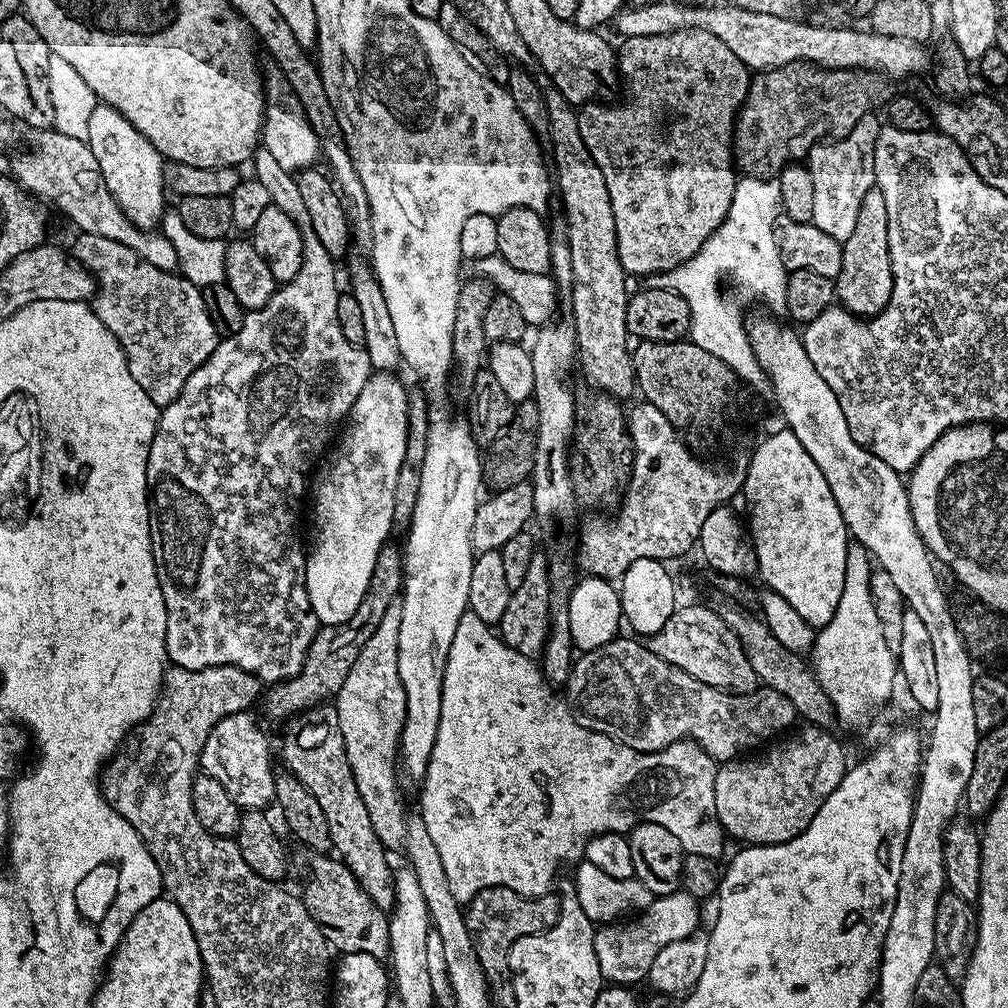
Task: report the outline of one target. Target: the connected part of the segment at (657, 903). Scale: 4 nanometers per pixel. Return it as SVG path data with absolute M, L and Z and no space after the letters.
M681 890L668 896L655 897L647 910L631 918L597 927L594 954L598 954L601 977L612 986L636 986L639 980L647 977L650 965L662 946L670 946L670 942L697 935L700 908L701 905L689 892Z

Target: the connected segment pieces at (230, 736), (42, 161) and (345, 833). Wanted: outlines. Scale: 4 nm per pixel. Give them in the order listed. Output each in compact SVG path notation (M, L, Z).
M251 711L230 714L210 730L210 738L206 738L206 746L200 755L199 767L203 775L218 778L222 782L226 794L234 798L241 808L267 809L276 799L274 790L274 767L272 756L268 753L268 736L260 729L258 721L252 717Z
M54 128L29 129L27 134L30 152L16 157L13 155L10 160L11 175L25 192L41 201L53 200L57 208L72 220L73 226L80 228L76 230L81 233L98 234L98 238L122 242L122 246L134 250L150 262L150 266L158 266L158 270L167 272L177 271L178 255L167 238L134 226L134 222L130 222L130 218L126 218L122 208L116 204L110 190L106 190L106 178L102 178L102 169L87 141L69 138Z
M325 702L307 708L292 716L286 727L284 745L280 748L284 755L283 767L293 772L298 782L302 782L302 786L306 786L310 794L318 798L318 806L322 806L322 814L326 814L326 822L330 826L332 847L338 859L346 865L350 874L354 874L362 890L366 890L368 897L379 908L391 909L394 882L388 865L388 852L370 822L370 814L366 814L366 802L362 802L362 794L358 794L358 786L346 758L346 746L342 742L342 726L338 726L335 703Z

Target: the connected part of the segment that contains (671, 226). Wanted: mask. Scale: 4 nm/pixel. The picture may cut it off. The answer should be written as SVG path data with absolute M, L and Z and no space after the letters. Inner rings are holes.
M680 29L666 36L630 37L625 39L622 44L624 45L619 45L618 48L618 72L623 79L624 76L628 79L626 100L622 105L616 104L610 108L603 108L603 103L600 102L585 104L577 111L576 117L578 118L578 130L582 134L582 142L586 143L587 150L590 151L591 157L598 164L598 168L606 180L610 204L612 204L612 212L614 212L614 226L617 228L618 258L621 259L624 271L629 277L645 278L656 272L666 272L686 263L726 218L738 179L738 169L734 163L736 117L740 107L744 105L748 88L752 85L752 76L750 69L726 46L726 43L722 42L721 38L716 38L714 34L708 33L706 29ZM660 112L672 112L672 125L669 126L665 136L655 136Z

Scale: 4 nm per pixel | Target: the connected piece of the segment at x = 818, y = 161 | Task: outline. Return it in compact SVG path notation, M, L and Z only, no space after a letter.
M872 112L864 115L847 136L816 144L806 157L807 167L812 169L814 178L814 214L810 223L841 242L850 238L854 231L858 206L862 206L862 198L870 191L870 168L865 161L869 159L882 127L875 116Z

